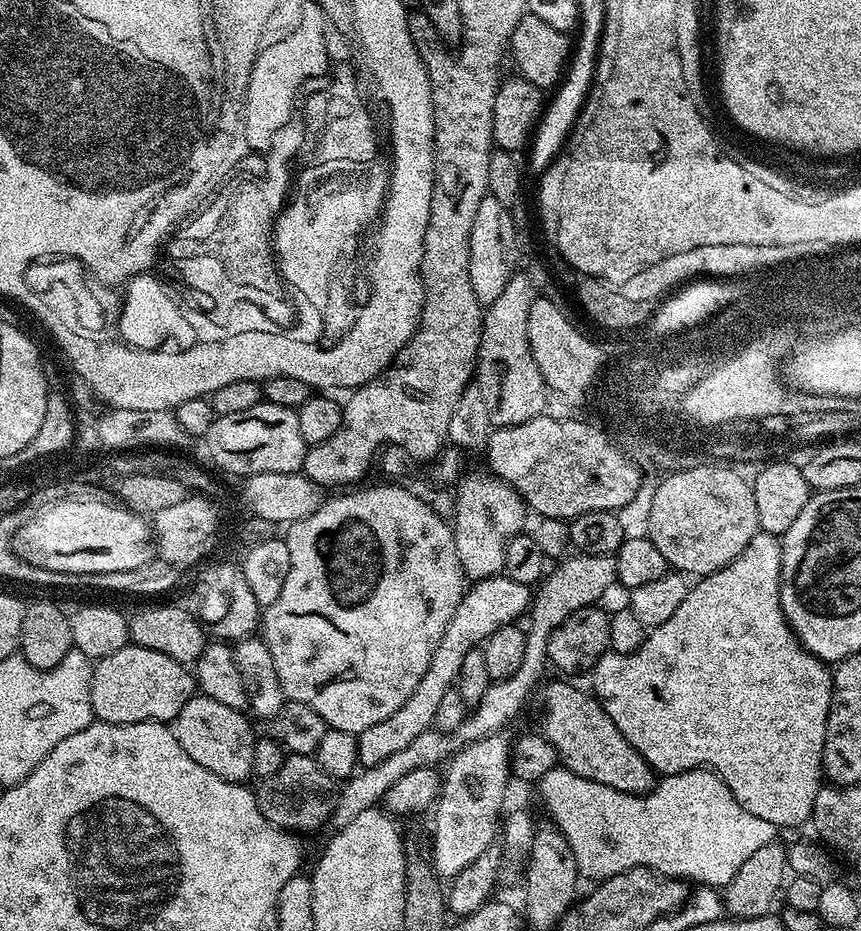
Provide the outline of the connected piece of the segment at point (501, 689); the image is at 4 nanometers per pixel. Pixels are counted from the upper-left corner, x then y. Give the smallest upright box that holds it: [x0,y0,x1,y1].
[334,554,617,829]

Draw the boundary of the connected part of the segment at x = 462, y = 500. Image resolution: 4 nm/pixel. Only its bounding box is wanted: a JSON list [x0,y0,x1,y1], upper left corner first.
[450,471,525,582]

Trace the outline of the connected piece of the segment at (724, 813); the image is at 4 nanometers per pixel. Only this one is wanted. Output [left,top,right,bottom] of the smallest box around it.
[538,766,778,890]

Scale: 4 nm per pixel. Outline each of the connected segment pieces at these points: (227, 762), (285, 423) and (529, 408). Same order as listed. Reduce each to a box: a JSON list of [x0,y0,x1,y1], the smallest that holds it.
[[171,694,258,782],[206,402,306,478],[475,270,546,429]]

